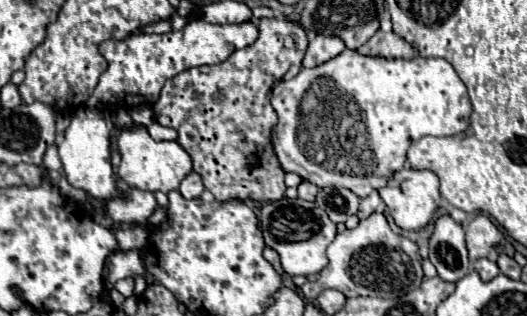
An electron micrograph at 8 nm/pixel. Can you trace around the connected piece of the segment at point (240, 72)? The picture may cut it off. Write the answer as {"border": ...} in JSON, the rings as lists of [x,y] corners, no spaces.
{"border":[[[262,18],[258,22],[260,36],[254,44],[234,50],[224,62],[214,66],[200,66],[192,70],[184,70],[182,74],[174,76],[166,82],[162,88],[162,94],[158,102],[152,106],[154,120],[158,124],[170,126],[178,130],[180,146],[192,156],[194,172],[202,178],[206,190],[214,194],[220,202],[228,200],[280,200],[284,198],[286,184],[284,184],[284,170],[280,168],[280,162],[276,158],[274,146],[272,146],[272,128],[278,122],[278,116],[270,104],[270,88],[274,82],[278,82],[292,66],[292,54],[294,54],[294,38],[304,38],[306,32],[300,26],[294,26],[294,22],[282,22],[276,18]]]}

